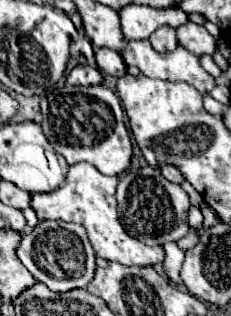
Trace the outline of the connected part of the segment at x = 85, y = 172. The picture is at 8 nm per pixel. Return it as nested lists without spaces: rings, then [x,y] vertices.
[[[79,162],[69,166],[65,186],[47,194],[33,194],[31,206],[35,208],[39,220],[63,220],[81,224],[89,236],[89,242],[95,250],[95,256],[105,258],[109,262],[119,262],[123,266],[155,266],[165,260],[165,250],[161,246],[145,246],[139,240],[127,236],[127,232],[119,224],[117,202],[115,202],[115,176],[103,176],[91,164]]]

